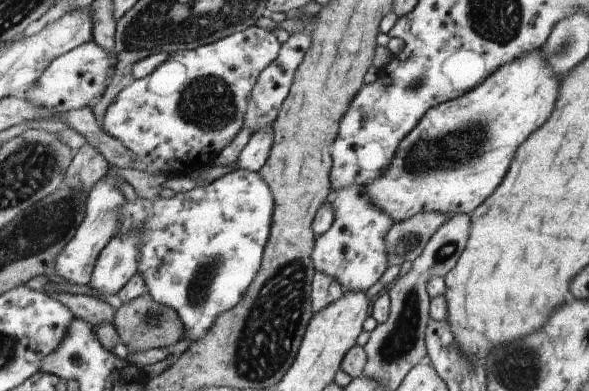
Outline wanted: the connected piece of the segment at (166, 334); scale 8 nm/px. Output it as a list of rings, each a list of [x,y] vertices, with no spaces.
[[[150,294],[140,296],[117,309],[113,326],[120,337],[120,341],[131,353],[134,351],[148,351],[148,349],[162,347],[170,348],[185,337],[184,323],[178,312],[172,307],[161,305]]]

